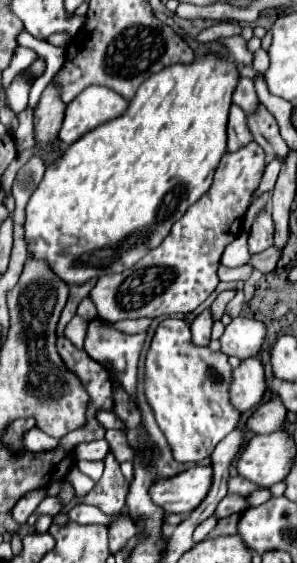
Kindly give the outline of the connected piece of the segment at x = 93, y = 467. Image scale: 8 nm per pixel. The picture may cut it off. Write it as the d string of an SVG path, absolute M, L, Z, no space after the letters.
M78 461L76 465L80 467L80 471L82 471L84 475L88 475L88 477L94 479L94 481L100 479L102 469L104 469L104 461Z

